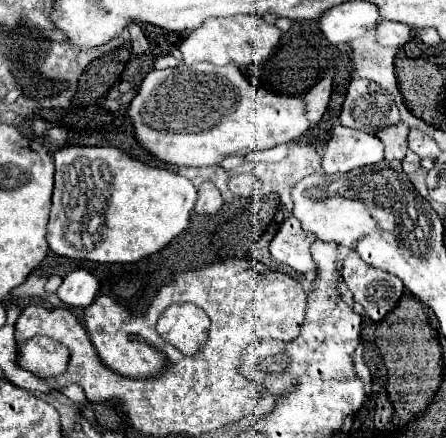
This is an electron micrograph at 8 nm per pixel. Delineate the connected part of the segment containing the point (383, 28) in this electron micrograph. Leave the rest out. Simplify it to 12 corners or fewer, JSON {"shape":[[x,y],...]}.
{"shape":[[379,22],[377,40],[403,48],[417,32],[399,22]]}

